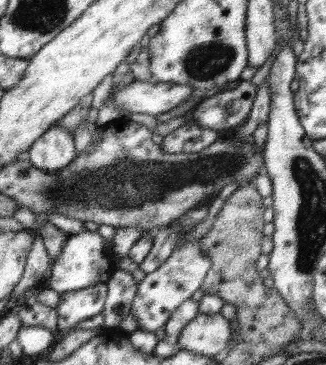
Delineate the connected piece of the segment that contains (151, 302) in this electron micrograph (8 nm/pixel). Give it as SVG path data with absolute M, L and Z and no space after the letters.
M192 229L182 230L171 257L167 257L156 271L147 274L139 283L130 311L131 317L137 321L137 330L145 329L148 332L155 332L161 329L170 321L175 309L178 309L185 301L191 300L191 295L201 289L203 281L206 280L206 274L210 272L210 266L213 263L199 250L200 239L182 244L185 235L189 234Z

